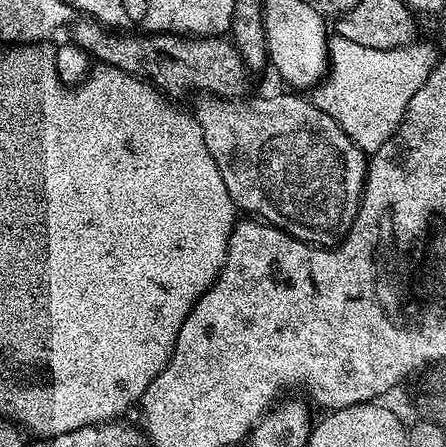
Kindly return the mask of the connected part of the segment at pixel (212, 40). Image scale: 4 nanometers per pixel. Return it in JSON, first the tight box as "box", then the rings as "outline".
{"box":[70,17,250,99],"outline":[[[91,17],[77,18],[75,22],[71,24],[70,32],[71,31],[71,42],[75,44],[75,46],[79,47],[81,51],[91,56],[93,60],[95,60],[94,58],[100,59],[96,61],[99,61],[101,64],[110,67],[117,67],[118,69],[122,69],[123,71],[130,73],[131,75],[137,75],[139,79],[147,79],[153,87],[159,87],[160,90],[169,97],[177,97],[176,95],[184,95],[187,93],[187,91],[196,90],[200,91],[196,93],[203,93],[204,95],[219,95],[222,99],[234,99],[243,96],[245,94],[244,90],[246,90],[248,87],[248,78],[250,78],[250,72],[248,68],[245,67],[244,62],[242,61],[242,57],[236,51],[236,46],[234,46],[232,42],[224,37],[197,37],[194,35],[173,35],[171,33],[139,33],[140,35],[127,35],[129,33],[127,30],[113,29],[101,23],[99,19],[94,19]]]}

